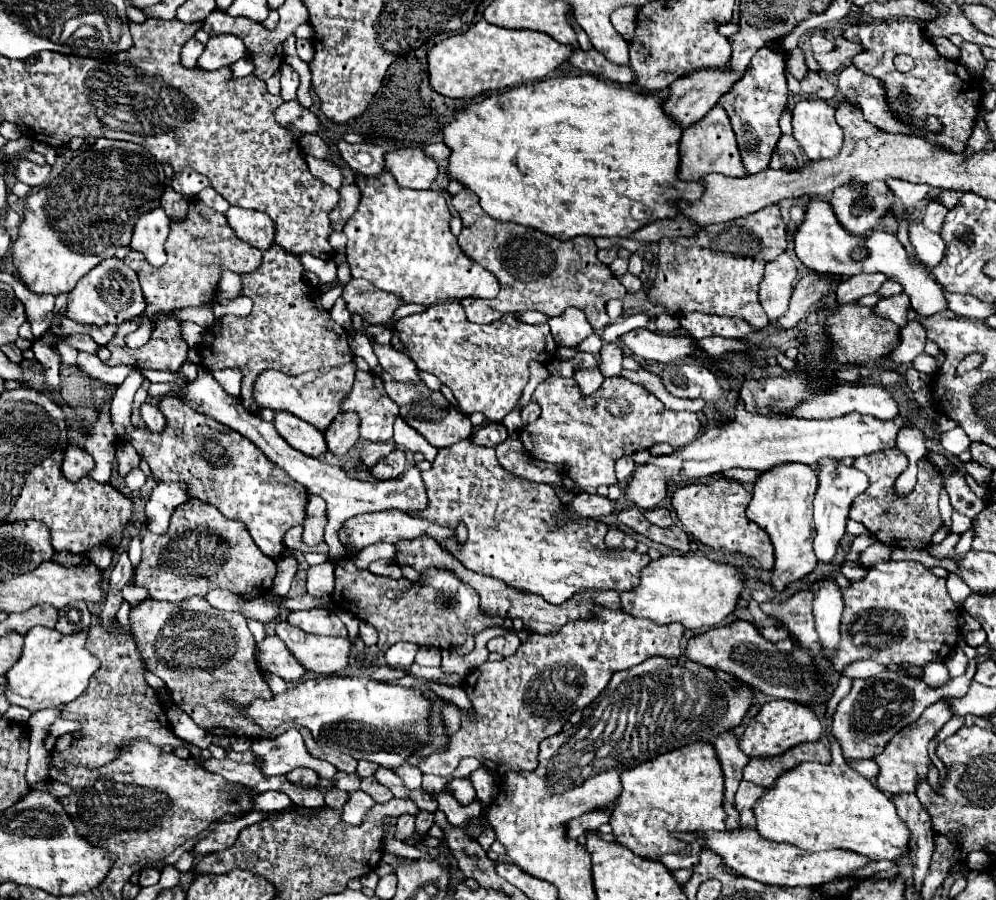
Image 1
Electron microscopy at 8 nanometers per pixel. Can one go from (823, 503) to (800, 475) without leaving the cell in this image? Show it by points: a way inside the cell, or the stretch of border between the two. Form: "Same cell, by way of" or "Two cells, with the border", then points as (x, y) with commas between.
Two cells, with the border (818, 476), (818, 489), (813, 501), (812, 509), (813, 519), (816, 524), (816, 537), (813, 541), (813, 549), (820, 562)

